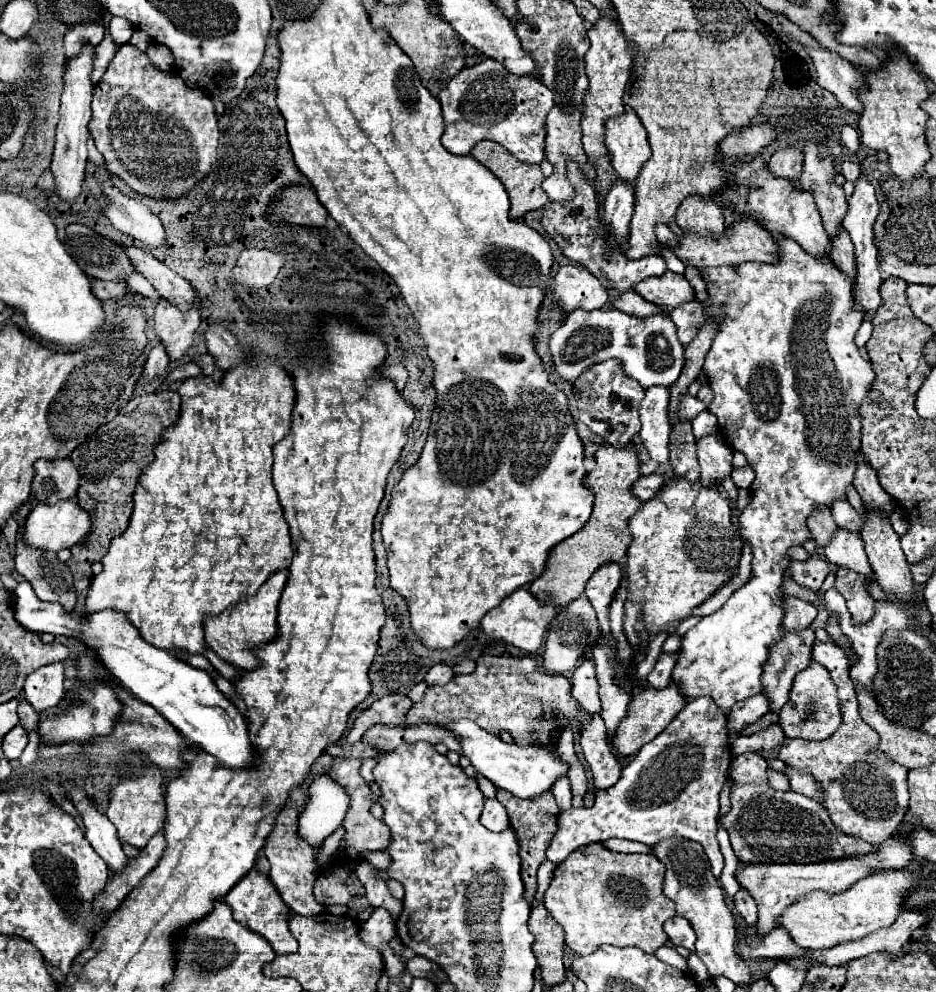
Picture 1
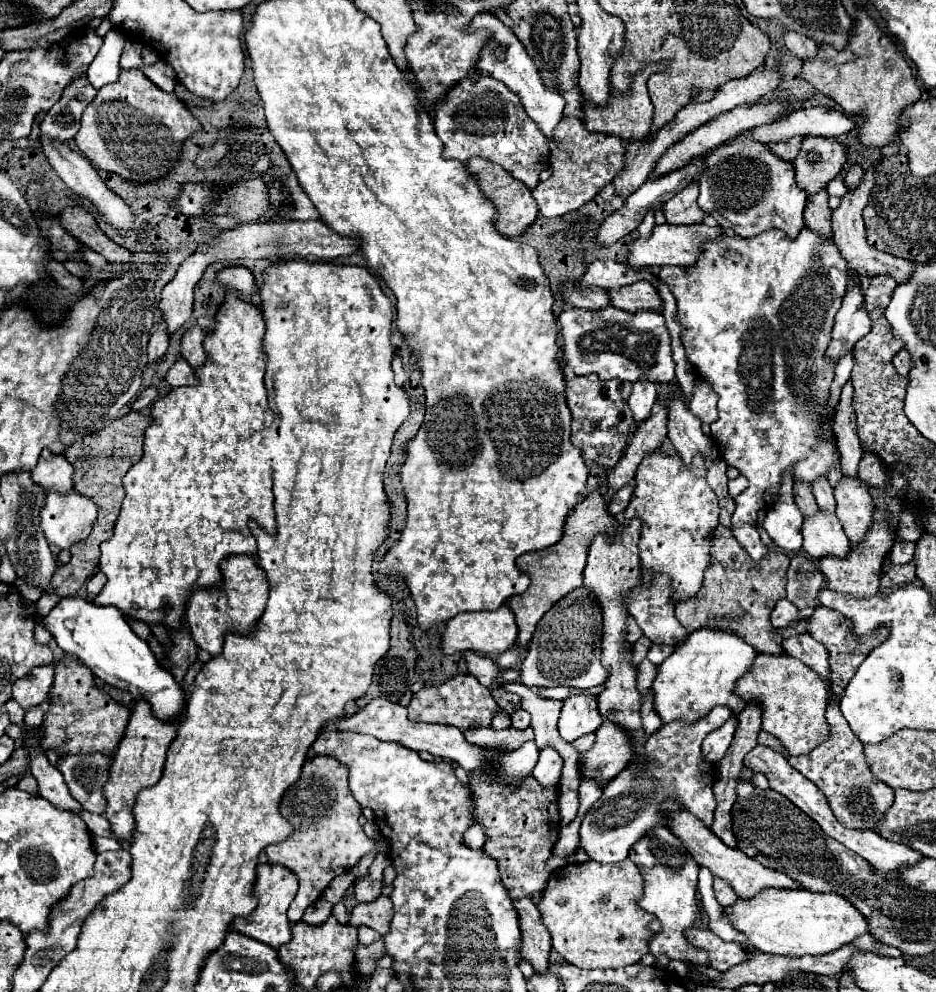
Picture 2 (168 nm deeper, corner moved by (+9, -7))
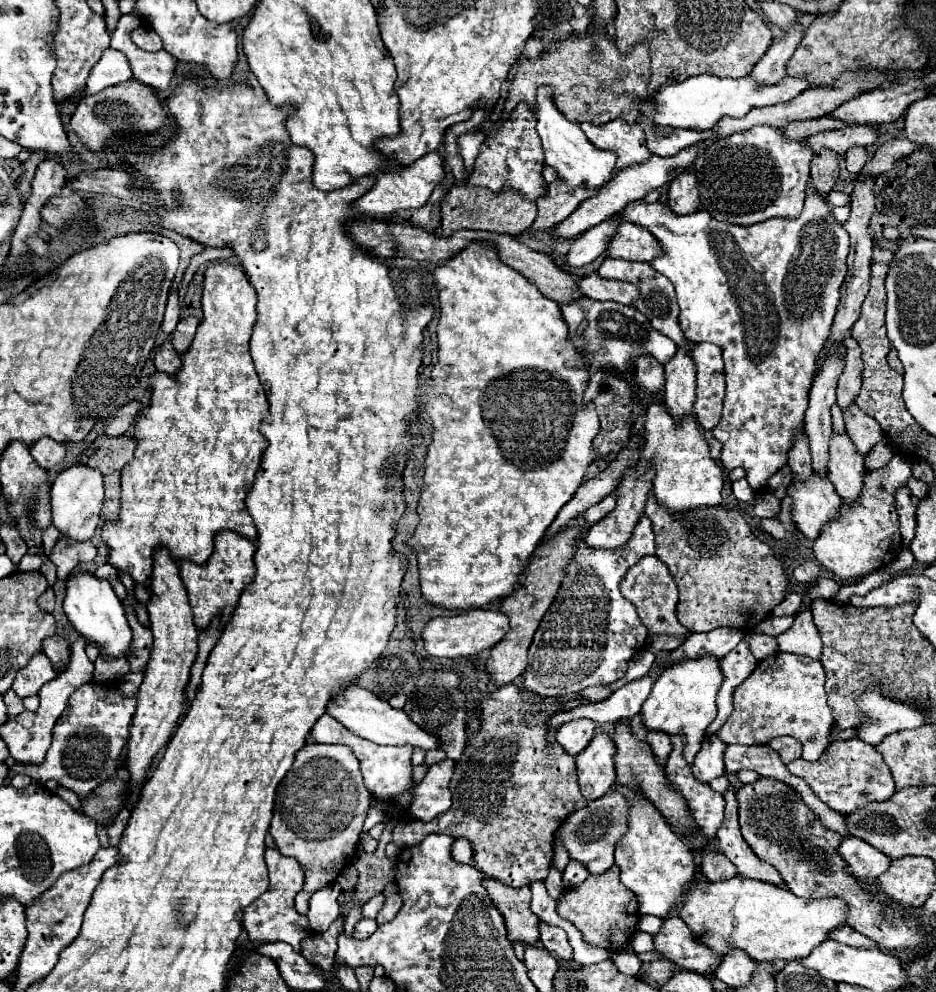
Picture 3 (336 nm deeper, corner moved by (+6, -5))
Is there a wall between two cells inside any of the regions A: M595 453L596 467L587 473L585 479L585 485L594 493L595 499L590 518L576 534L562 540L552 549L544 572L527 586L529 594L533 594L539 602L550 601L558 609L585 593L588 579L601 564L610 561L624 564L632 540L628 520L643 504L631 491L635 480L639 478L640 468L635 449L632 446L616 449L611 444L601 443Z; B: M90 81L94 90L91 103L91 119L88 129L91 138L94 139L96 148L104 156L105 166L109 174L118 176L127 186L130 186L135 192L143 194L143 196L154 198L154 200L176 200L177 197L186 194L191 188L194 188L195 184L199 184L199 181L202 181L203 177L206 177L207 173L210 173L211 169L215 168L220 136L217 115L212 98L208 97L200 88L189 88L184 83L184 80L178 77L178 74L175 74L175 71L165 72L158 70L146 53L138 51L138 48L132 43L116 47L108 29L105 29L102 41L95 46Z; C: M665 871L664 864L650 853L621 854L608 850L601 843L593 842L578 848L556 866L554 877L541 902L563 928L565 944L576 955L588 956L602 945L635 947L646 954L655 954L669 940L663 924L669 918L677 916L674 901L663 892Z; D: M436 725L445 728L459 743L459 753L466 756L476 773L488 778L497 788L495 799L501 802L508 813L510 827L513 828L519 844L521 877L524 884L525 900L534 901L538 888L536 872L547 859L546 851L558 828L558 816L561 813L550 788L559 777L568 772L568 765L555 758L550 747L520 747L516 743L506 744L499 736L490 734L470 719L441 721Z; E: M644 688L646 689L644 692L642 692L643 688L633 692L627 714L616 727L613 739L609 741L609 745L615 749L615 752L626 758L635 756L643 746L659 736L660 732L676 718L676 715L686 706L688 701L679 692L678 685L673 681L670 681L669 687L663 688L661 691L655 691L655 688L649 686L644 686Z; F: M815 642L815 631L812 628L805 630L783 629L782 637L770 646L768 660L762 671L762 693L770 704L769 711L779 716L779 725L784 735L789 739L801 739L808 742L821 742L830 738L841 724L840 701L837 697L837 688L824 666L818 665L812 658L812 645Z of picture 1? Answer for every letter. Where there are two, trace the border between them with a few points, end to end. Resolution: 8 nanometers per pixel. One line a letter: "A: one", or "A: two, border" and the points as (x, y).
A: one
B: two, border (117, 47), (105, 71), (94, 87)
C: one
D: two, border (497, 789), (505, 789), (523, 799), (530, 799), (542, 791), (548, 791)
E: one
F: two, border (812, 659), (793, 678), (788, 698), (778, 713)

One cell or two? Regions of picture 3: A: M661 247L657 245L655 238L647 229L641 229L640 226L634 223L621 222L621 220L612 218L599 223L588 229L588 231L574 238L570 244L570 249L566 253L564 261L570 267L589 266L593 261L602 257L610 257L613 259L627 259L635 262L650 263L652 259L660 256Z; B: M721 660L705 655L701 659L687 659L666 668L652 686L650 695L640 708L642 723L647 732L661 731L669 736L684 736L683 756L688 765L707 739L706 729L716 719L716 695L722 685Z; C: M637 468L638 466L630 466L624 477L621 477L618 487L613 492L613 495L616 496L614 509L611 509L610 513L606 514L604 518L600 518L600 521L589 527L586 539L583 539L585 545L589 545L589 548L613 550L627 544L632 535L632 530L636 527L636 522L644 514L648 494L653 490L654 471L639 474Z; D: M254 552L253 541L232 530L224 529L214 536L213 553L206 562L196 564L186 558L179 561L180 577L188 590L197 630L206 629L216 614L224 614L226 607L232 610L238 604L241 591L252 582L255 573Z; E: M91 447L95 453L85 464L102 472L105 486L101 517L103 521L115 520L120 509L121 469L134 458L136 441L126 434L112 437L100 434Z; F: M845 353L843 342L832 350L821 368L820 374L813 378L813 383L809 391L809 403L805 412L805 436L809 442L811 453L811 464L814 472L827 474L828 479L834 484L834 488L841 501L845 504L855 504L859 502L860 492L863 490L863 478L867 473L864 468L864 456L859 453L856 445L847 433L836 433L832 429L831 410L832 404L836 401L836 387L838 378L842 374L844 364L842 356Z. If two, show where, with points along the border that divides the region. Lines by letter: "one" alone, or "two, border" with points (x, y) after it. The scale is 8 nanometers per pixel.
A: two, border (621, 222), (611, 236), (609, 243), (602, 253), (603, 256)
B: one
C: one
D: one
E: one
F: two, border (833, 432), (830, 435), (827, 446), (827, 473)

